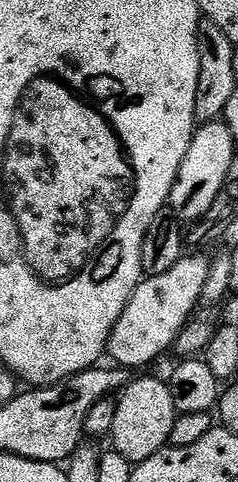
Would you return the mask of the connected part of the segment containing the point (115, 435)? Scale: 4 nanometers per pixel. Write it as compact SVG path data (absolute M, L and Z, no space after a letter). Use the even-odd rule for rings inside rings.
M132 377L115 402L113 428L109 435L110 445L132 464L149 460L149 456L170 443L176 417L173 392L164 379L162 382L159 378Z

